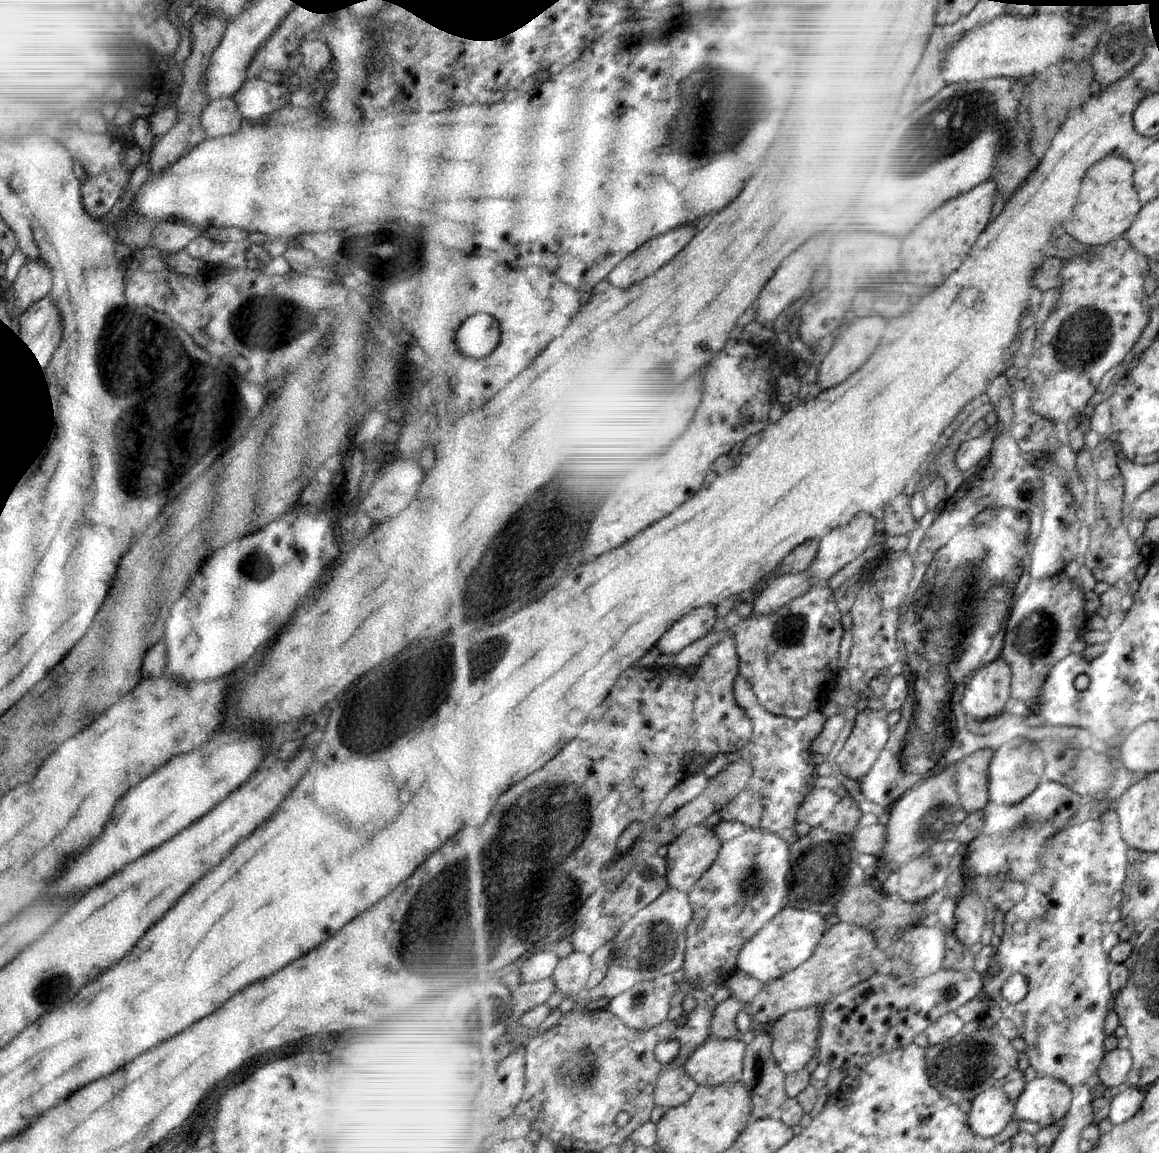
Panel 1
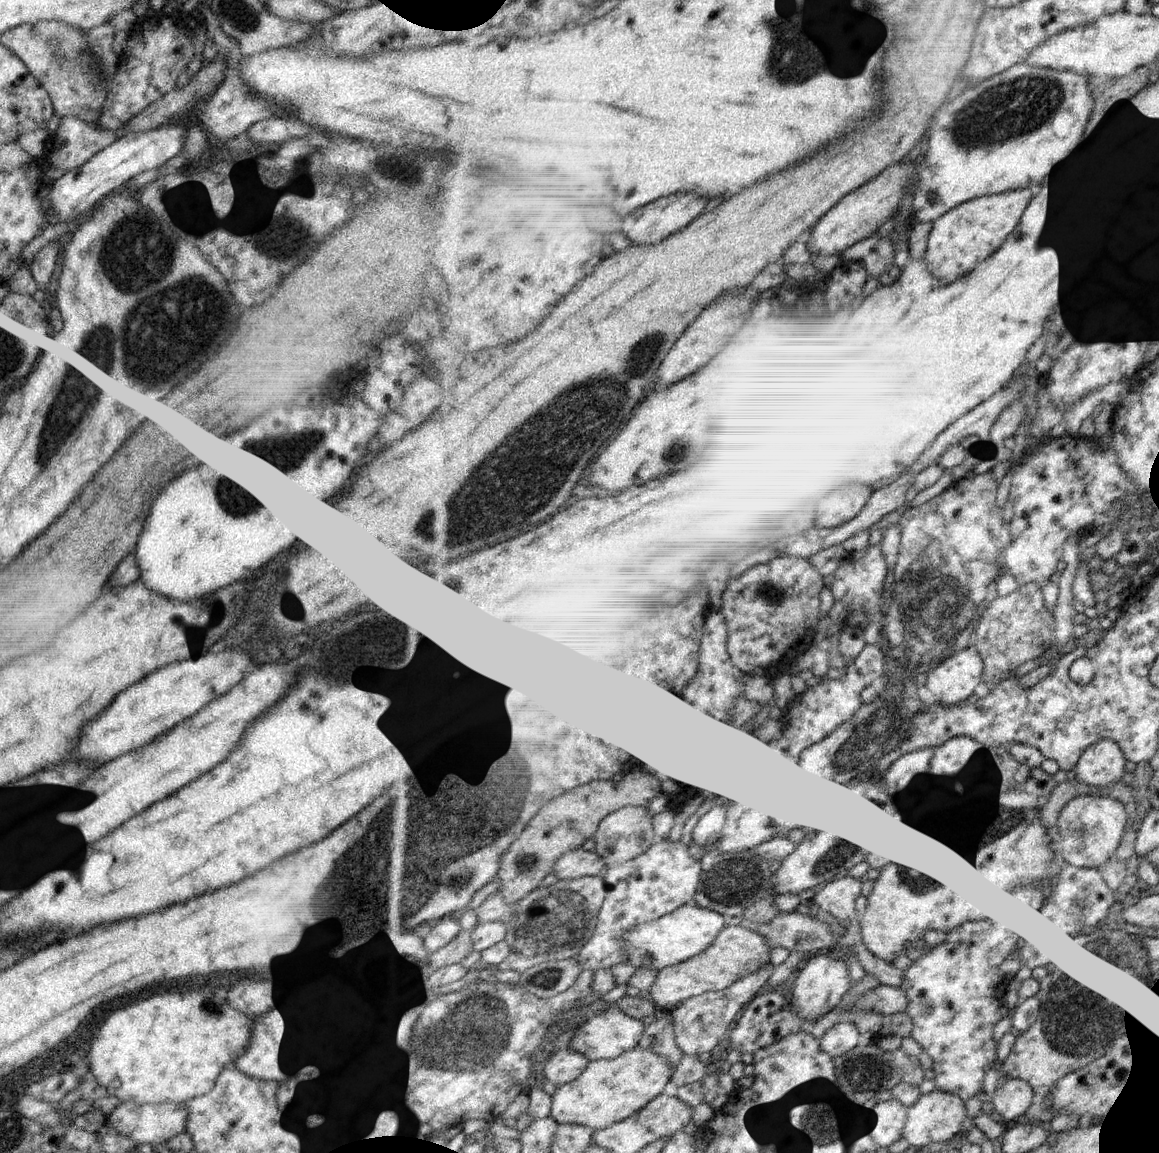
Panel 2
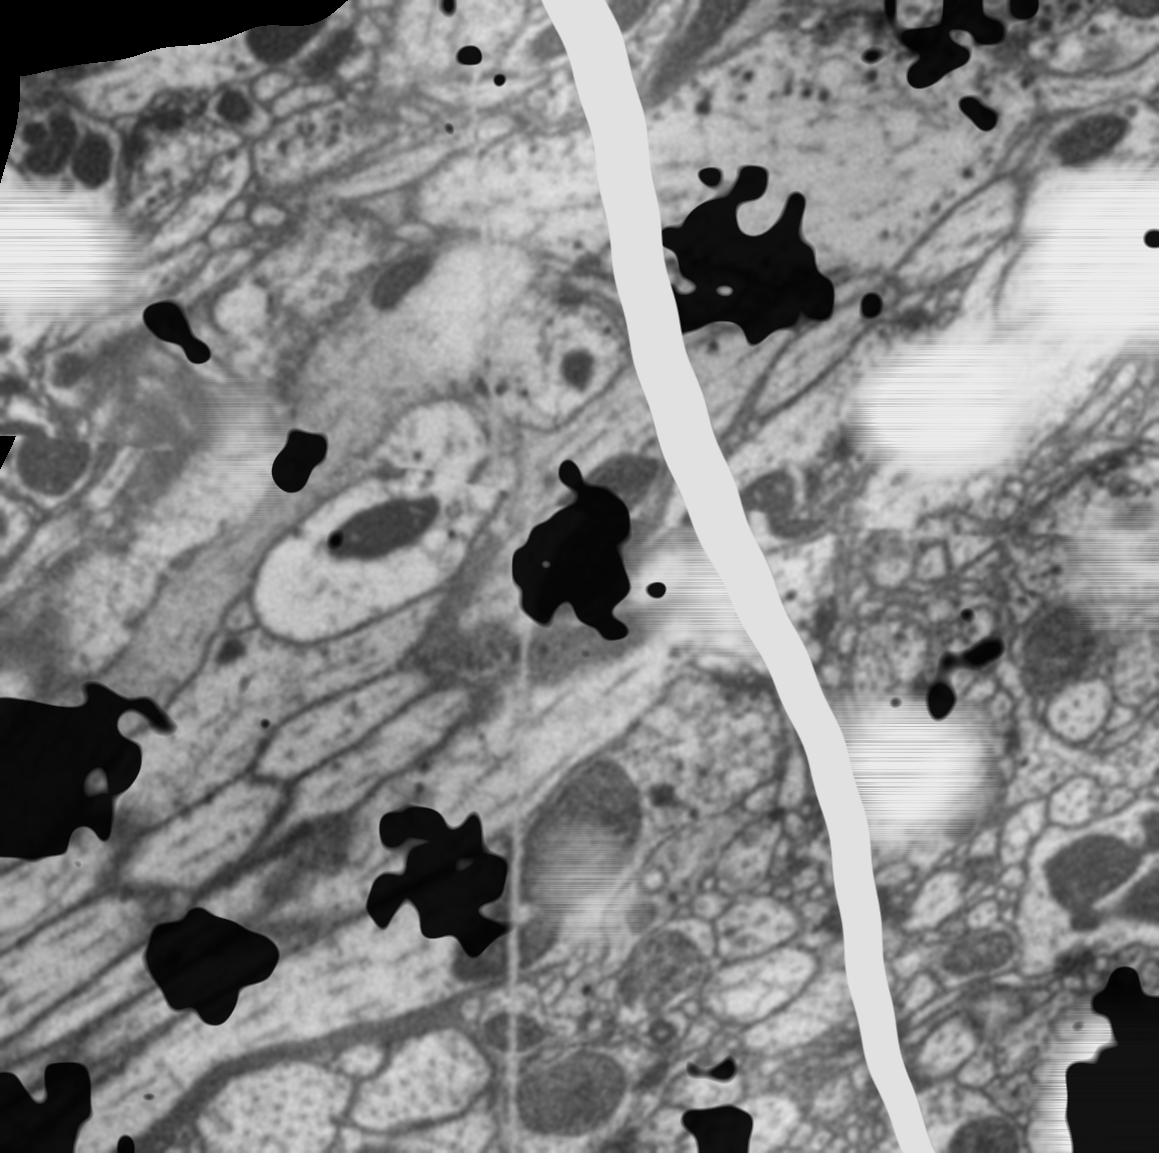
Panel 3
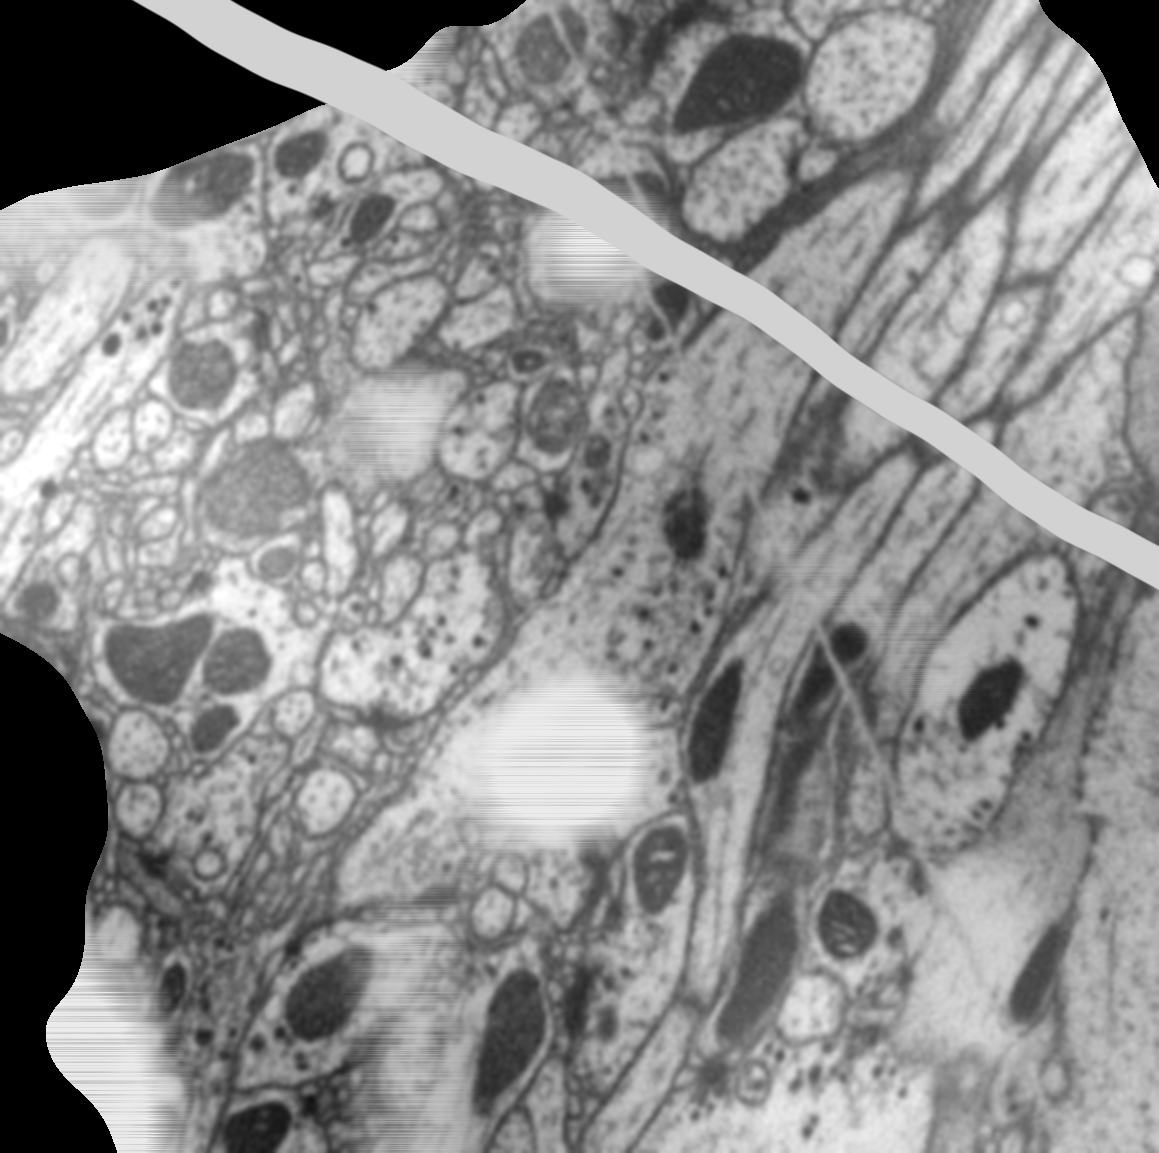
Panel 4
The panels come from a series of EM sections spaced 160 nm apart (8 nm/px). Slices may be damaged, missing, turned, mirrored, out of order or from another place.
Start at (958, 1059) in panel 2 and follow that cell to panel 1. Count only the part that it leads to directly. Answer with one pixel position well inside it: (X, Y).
(1067, 902)

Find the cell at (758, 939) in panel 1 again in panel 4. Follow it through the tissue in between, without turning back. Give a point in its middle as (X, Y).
(477, 434)

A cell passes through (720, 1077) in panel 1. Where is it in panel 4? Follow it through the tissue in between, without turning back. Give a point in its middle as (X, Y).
(480, 321)

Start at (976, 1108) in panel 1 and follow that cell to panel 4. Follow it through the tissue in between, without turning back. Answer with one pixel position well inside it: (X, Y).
(151, 422)

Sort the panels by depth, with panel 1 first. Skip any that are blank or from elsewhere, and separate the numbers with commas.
1, 2, 3, 4

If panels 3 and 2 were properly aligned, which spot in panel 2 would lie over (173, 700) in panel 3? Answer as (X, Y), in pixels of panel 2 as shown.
(53, 640)

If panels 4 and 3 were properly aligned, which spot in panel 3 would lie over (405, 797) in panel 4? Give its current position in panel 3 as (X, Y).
(1006, 672)

